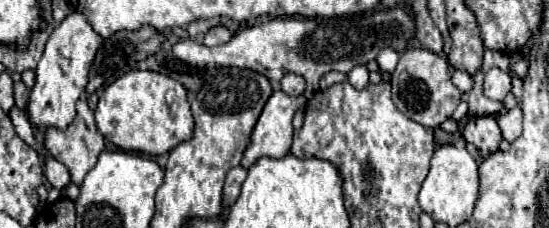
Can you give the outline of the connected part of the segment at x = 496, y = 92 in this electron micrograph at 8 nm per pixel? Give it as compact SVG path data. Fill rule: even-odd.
M492 67L490 71L486 71L486 77L484 77L484 95L488 99L502 101L510 89L512 89L512 83L510 83L510 75L506 71L502 71L498 67Z

